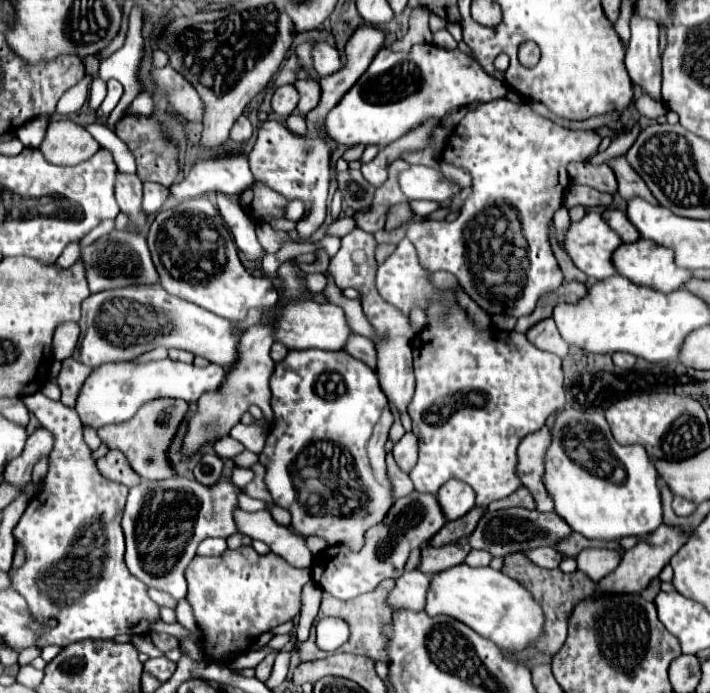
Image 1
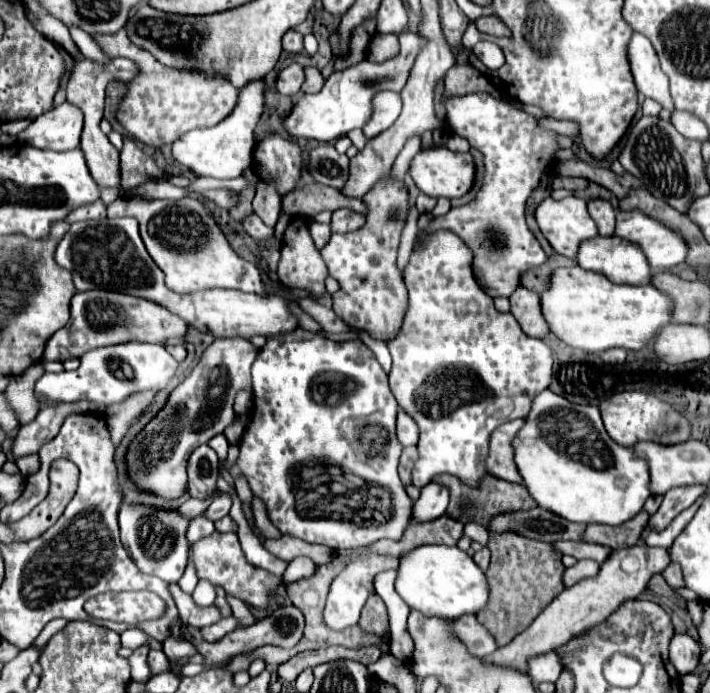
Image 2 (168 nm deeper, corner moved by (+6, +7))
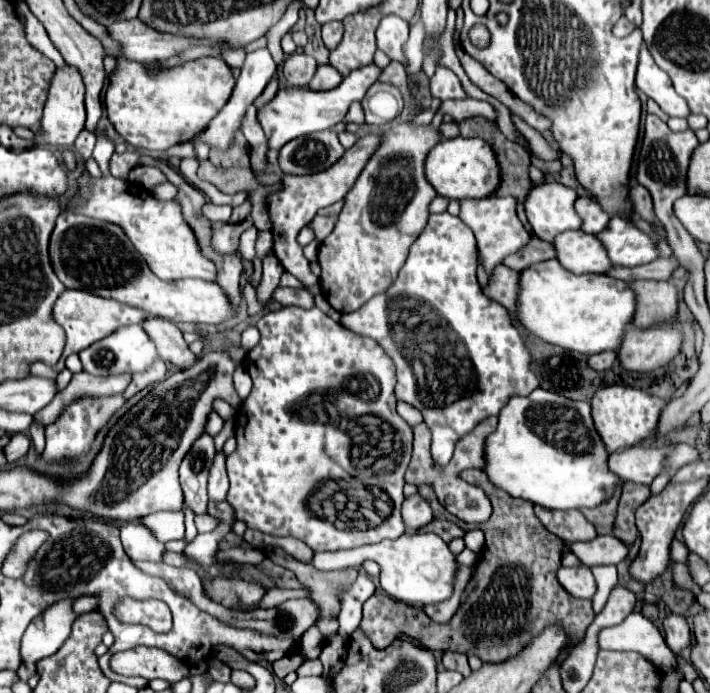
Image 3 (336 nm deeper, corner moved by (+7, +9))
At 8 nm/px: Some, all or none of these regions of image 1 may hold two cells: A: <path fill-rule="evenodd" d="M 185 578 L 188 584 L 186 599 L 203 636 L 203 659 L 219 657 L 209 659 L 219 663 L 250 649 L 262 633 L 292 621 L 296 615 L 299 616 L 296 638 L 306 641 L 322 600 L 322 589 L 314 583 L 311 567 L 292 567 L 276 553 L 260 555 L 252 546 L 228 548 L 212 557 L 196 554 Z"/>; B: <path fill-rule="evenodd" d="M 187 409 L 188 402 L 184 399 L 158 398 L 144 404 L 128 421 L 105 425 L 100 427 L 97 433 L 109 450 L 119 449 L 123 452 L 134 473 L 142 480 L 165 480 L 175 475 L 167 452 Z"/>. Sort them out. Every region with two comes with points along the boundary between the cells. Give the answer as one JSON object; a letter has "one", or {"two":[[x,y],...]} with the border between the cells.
{"A":{"two":[[312,580],[309,580],[301,589],[299,615]]},"B":"one"}

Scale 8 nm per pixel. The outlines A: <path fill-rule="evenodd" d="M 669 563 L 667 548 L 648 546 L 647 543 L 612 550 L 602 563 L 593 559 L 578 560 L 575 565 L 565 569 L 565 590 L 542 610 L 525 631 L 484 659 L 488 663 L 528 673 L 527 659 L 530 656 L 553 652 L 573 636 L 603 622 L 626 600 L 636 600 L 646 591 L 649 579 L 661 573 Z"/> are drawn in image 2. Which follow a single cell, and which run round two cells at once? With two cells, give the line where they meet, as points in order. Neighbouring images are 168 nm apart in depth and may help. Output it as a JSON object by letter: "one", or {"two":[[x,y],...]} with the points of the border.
{"A":{"two":[[600,563],[596,574],[580,579],[574,584],[565,587]]}}

